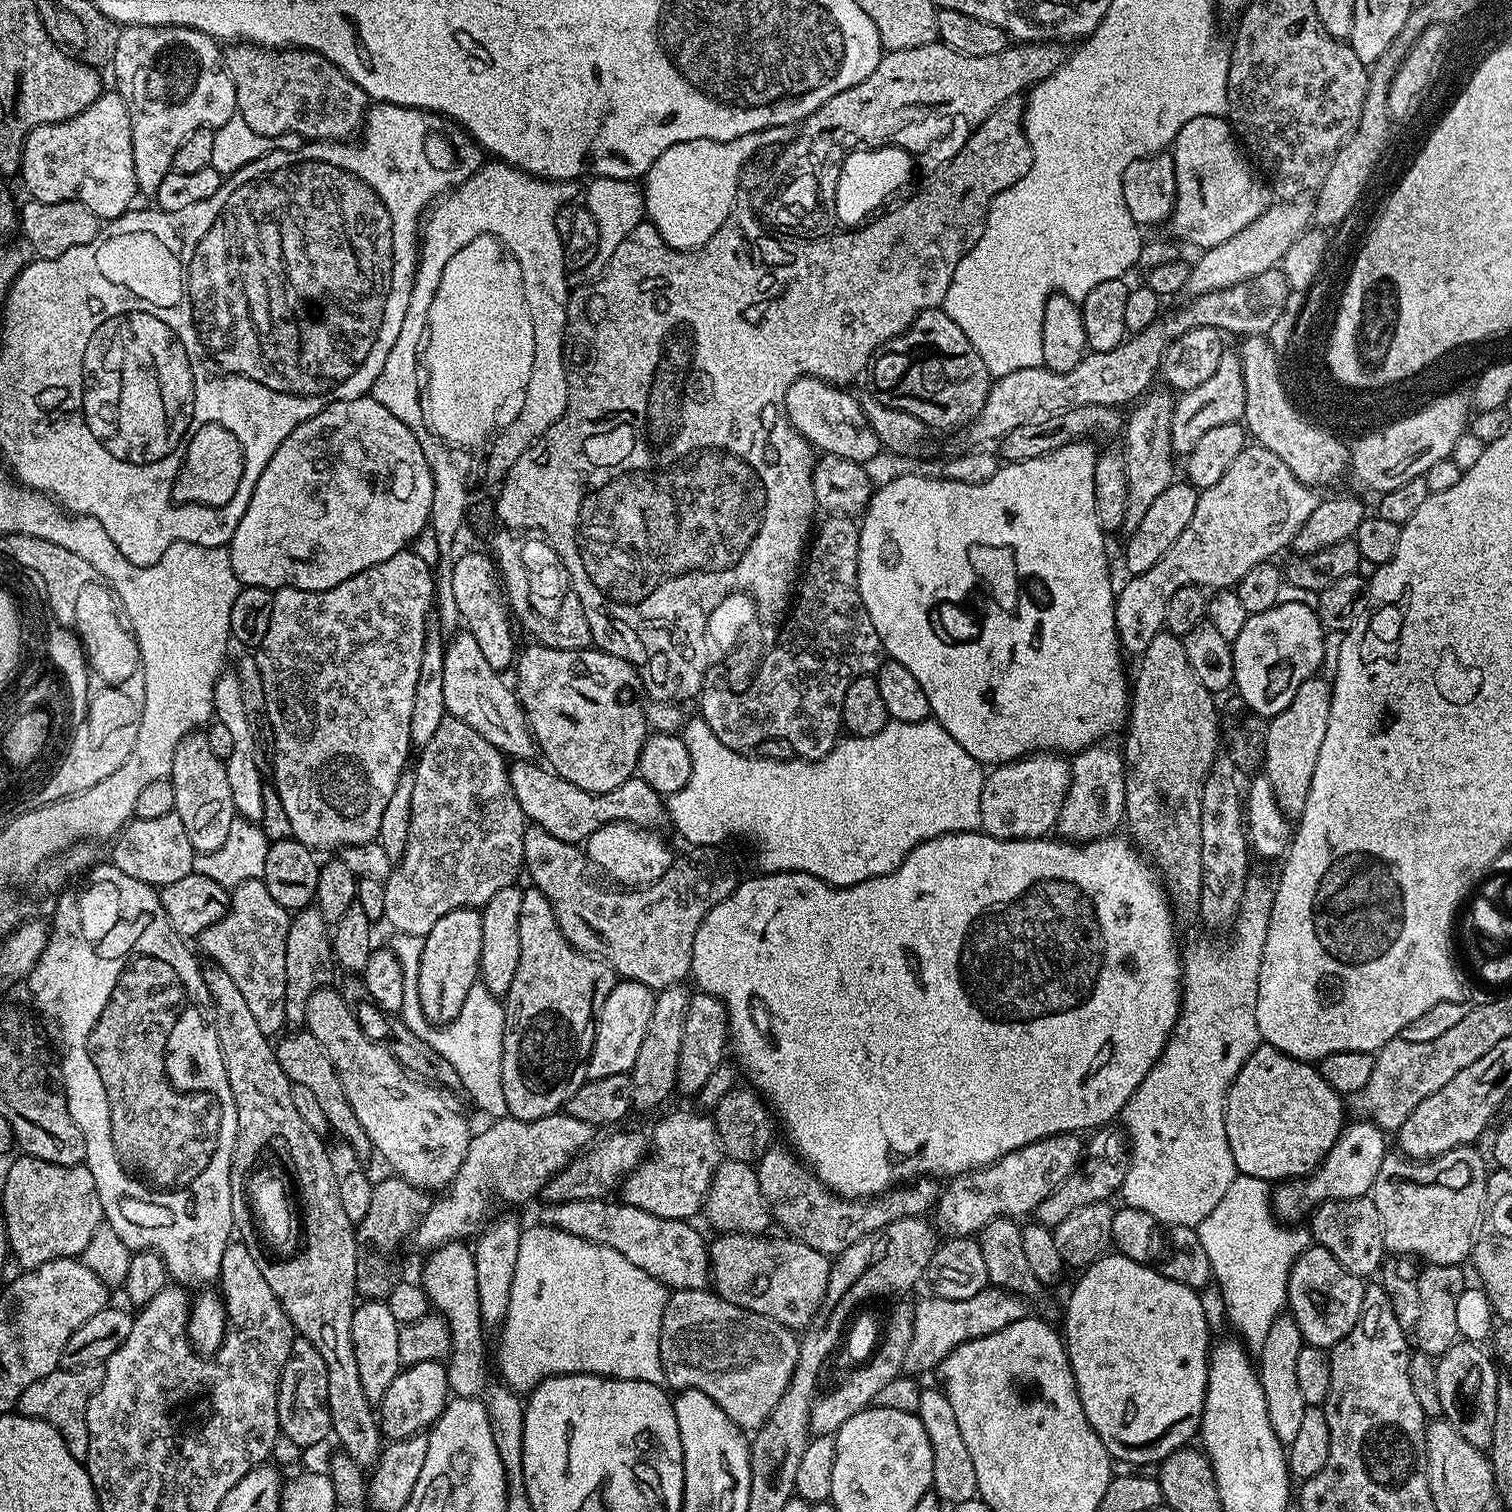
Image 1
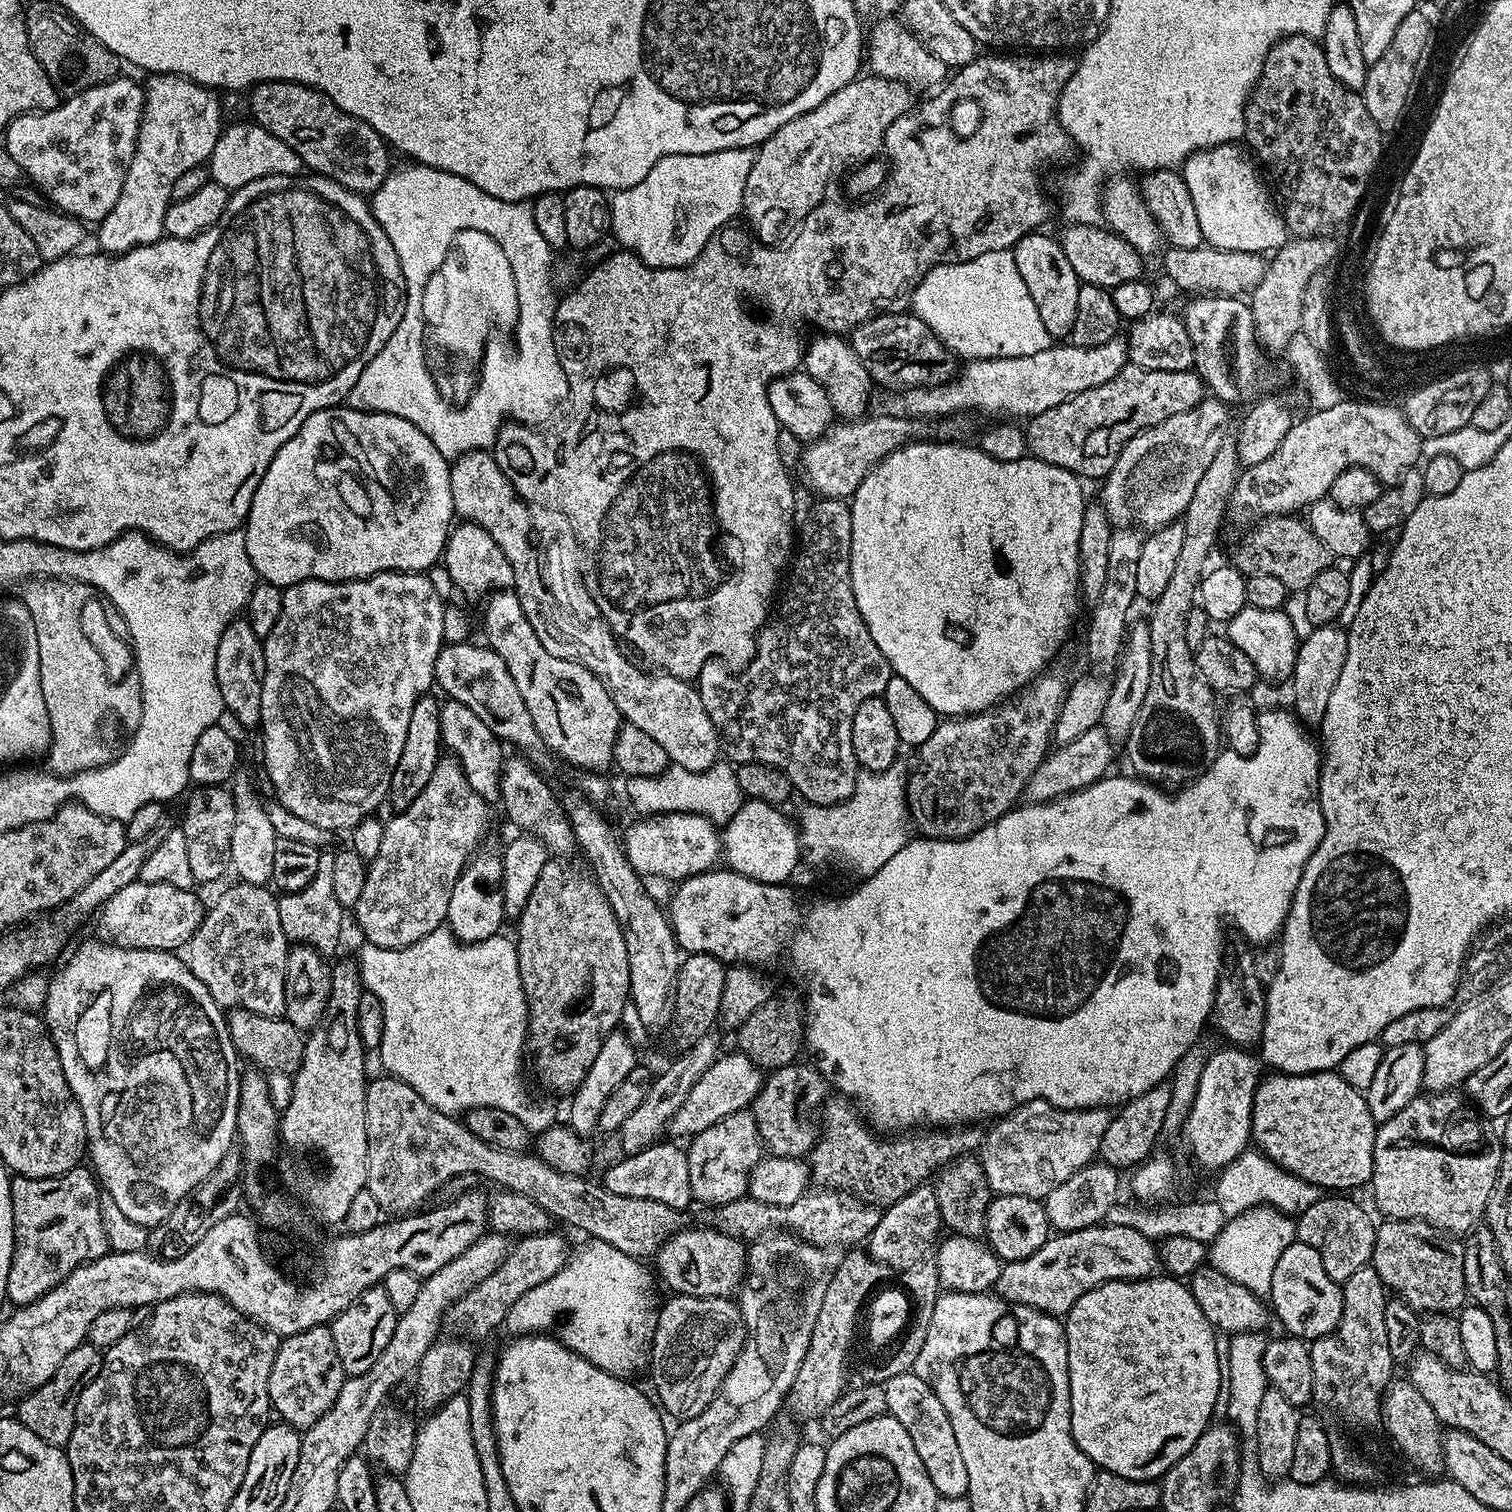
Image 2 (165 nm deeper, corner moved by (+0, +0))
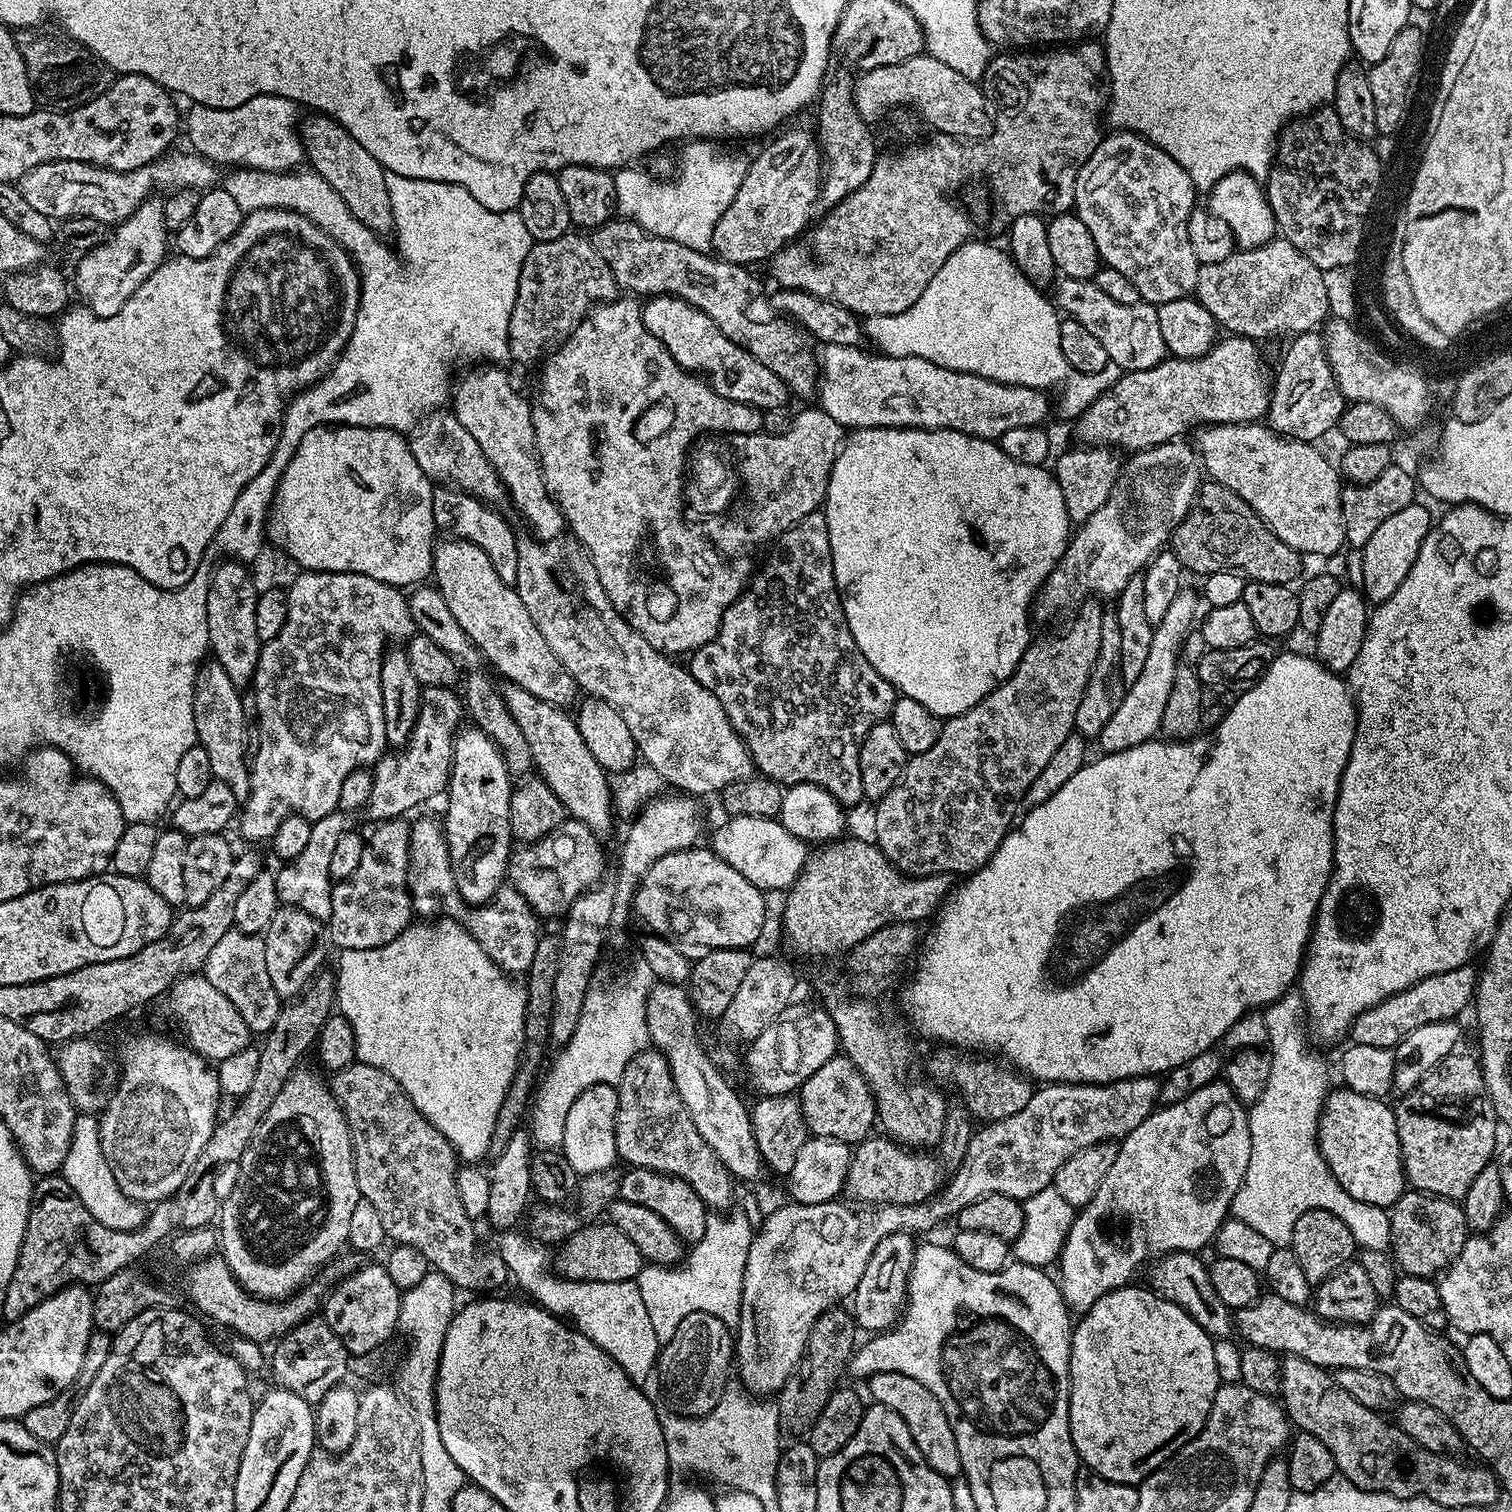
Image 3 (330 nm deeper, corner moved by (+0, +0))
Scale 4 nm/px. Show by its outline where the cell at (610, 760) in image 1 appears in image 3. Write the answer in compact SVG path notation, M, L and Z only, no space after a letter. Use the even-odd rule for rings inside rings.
M455 538L440 539L435 541L432 550L434 587L446 598L450 614L454 614L458 626L472 639L476 651L505 676L507 683L521 684L530 694L551 704L575 705L576 679L565 672L554 650L550 650L549 637L532 621L534 613L526 610L515 587L498 578L498 570L494 570L490 558L478 546Z

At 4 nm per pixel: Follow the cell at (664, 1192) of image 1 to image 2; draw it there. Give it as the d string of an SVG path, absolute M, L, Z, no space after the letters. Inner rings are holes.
M751 1111L735 1112L722 1122L714 1122L697 1136L691 1137L687 1145L690 1166L690 1186L693 1197L704 1204L719 1206L748 1196L750 1174L762 1159L762 1137L760 1125L752 1117Z

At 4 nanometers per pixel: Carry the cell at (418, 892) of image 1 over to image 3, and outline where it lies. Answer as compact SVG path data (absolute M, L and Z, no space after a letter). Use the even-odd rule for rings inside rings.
M404 818L386 820L375 825L372 837L367 837L362 850L362 862L358 862L354 874L345 880L337 880L332 886L330 898L330 918L326 921L326 932L337 944L337 949L370 950L378 946L386 946L394 938L403 934L408 925L413 923L412 904L410 895L410 824Z

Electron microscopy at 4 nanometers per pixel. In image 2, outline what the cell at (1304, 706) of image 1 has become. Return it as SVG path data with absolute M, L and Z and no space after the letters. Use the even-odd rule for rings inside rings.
M1322 624L1311 629L1308 637L1299 641L1296 649L1296 661L1290 677L1292 684L1292 704L1294 715L1305 726L1318 726L1323 722L1326 705L1330 703L1330 694L1334 694L1334 686L1338 682L1338 674L1342 674L1342 666L1346 666L1346 650L1348 649L1348 633L1336 624Z

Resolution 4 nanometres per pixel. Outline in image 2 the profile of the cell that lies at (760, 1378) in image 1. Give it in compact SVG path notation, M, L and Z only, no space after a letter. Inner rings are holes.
M675 1294L669 1297L668 1302L659 1307L656 1317L650 1373L659 1407L669 1417L689 1420L710 1406L726 1374L744 1349L744 1319L739 1303L731 1299Z

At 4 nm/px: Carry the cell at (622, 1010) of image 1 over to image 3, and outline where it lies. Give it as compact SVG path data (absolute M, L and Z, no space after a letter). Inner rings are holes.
M599 1084L582 1090L566 1114L566 1134L562 1134L562 1151L566 1162L575 1170L577 1177L583 1178L595 1172L607 1172L617 1163L614 1126L618 1114L617 1085Z

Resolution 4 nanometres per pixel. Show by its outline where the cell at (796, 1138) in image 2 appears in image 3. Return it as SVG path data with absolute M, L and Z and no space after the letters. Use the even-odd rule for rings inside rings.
M837 1054L826 1062L819 1070L814 1070L810 1078L798 1090L800 1108L804 1112L804 1121L812 1136L829 1136L849 1146L855 1146L865 1139L877 1127L876 1097L872 1094L872 1088L866 1082L866 1078L860 1073L860 1068L850 1062L850 1058L843 1054Z

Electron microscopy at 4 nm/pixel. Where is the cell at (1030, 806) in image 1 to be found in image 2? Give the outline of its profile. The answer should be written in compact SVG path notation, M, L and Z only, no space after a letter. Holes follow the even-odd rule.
M1100 726L1086 730L1086 734L1082 734L1082 738L1074 738L1074 742L1053 747L1038 770L1034 770L1034 774L1028 779L1024 788L1027 803L1045 804L1048 800L1059 800L1079 788L1089 788L1094 782L1104 779L1111 769L1108 767L1112 764L1112 748L1114 742Z

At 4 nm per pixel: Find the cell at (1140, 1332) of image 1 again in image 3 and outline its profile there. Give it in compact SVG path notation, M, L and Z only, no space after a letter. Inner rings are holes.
M1136 1287L1115 1288L1075 1321L1068 1367L1068 1421L1083 1467L1114 1482L1139 1485L1202 1430L1221 1382L1213 1337L1182 1306L1174 1306L1151 1287Z

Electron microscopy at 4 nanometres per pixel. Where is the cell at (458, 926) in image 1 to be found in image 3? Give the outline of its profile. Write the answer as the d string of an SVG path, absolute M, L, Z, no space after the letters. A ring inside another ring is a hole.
M464 726L452 742L452 769L448 775L448 813L442 819L444 837L448 843L450 866L456 883L455 895L465 900L465 905L479 906L494 898L498 889L505 887L514 851L514 837L510 826L510 798L514 787L510 773L498 746L480 728Z

